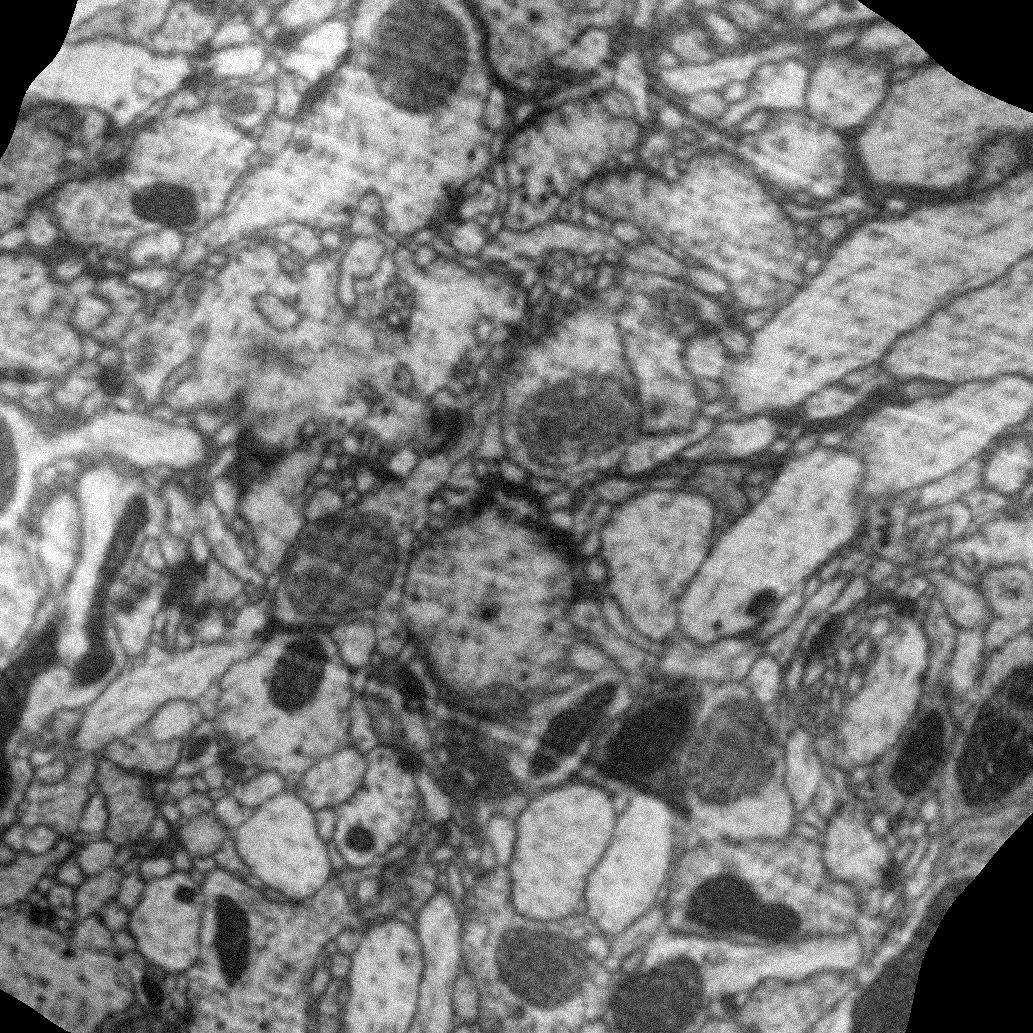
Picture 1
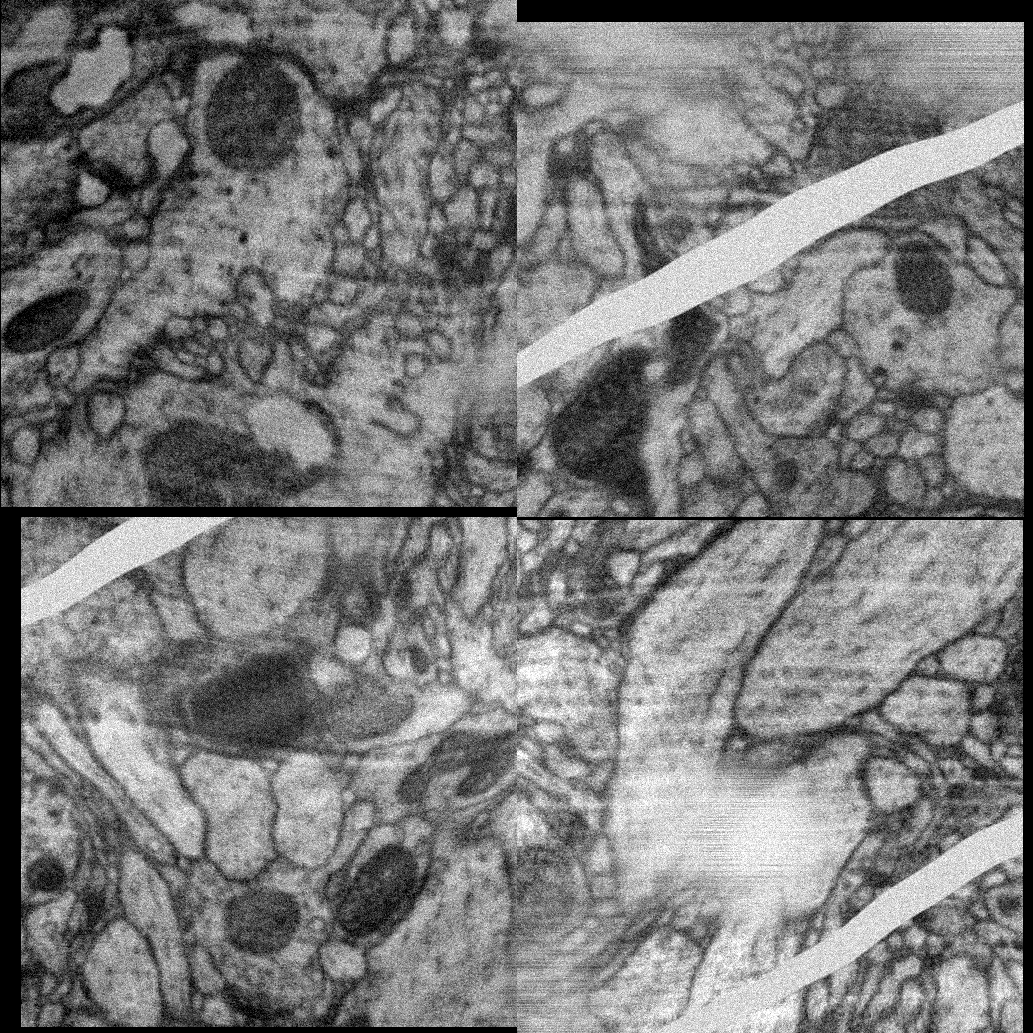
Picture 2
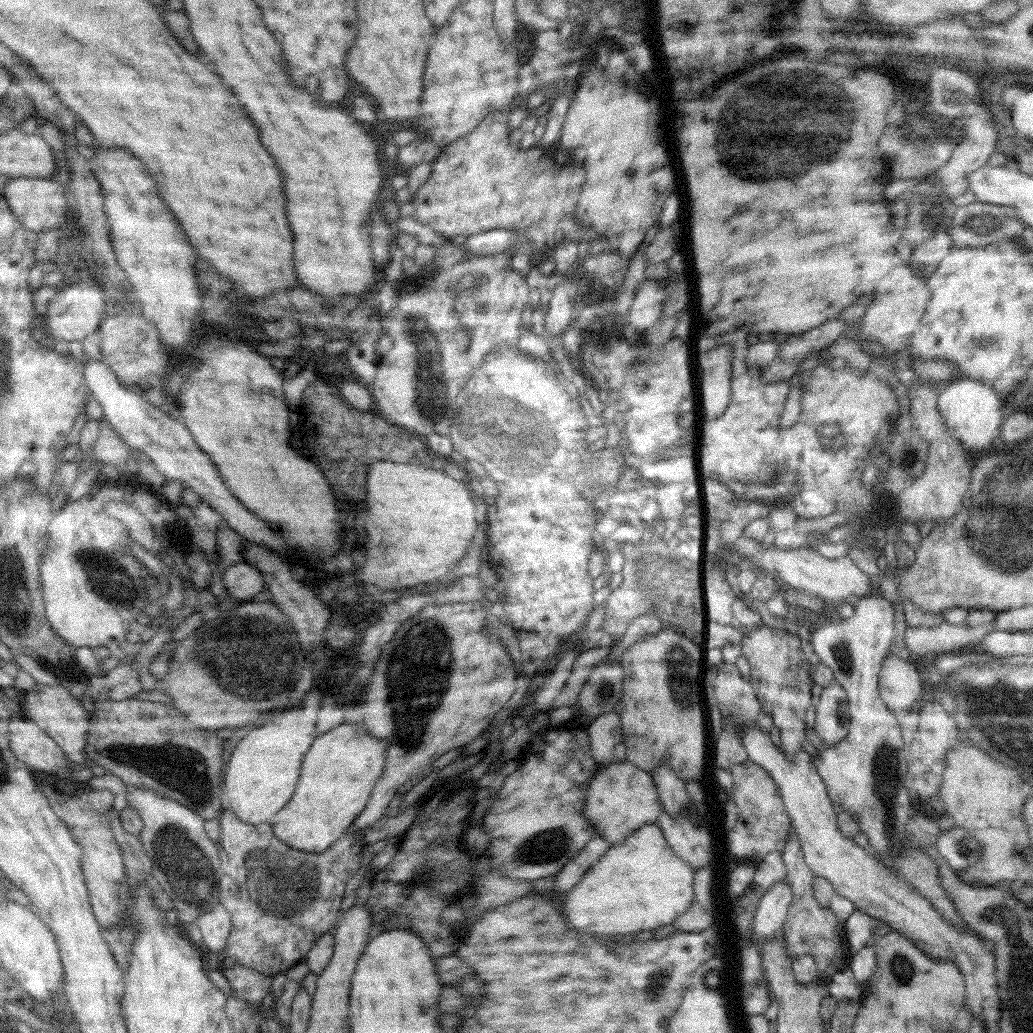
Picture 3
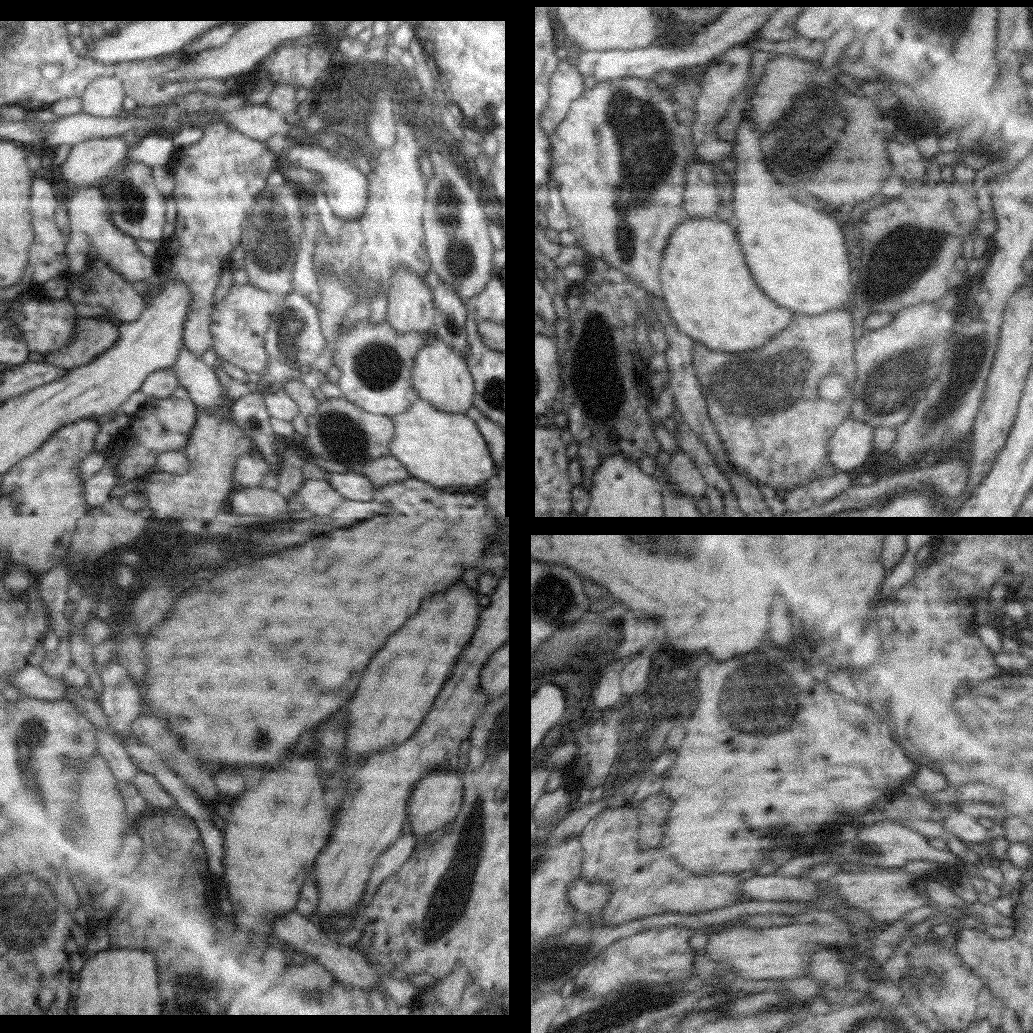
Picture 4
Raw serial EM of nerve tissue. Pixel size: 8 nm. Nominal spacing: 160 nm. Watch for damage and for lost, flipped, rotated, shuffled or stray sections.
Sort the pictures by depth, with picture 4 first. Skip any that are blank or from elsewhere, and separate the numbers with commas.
4, 3, 1, 2

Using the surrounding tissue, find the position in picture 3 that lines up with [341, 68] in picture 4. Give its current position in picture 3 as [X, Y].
[688, 558]

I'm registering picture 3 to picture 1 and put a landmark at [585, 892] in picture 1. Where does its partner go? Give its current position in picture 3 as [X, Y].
[281, 806]

